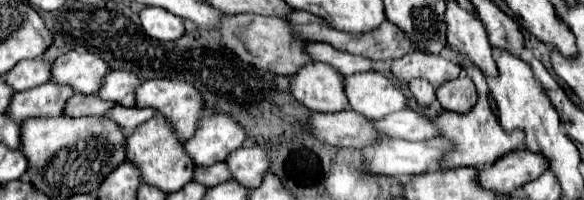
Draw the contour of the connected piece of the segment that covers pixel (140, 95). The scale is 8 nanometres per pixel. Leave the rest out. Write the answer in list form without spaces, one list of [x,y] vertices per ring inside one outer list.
[[[145,80],[141,86],[137,86],[137,108],[157,108],[157,114],[163,114],[167,120],[171,120],[173,130],[177,132],[179,140],[189,140],[197,130],[197,120],[203,112],[203,100],[201,94],[187,82],[179,80]]]

